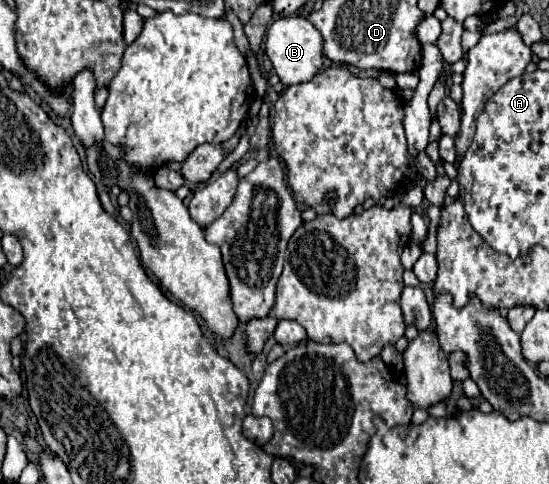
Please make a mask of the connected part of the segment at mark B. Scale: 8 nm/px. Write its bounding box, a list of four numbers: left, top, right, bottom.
[264,16,324,86]

